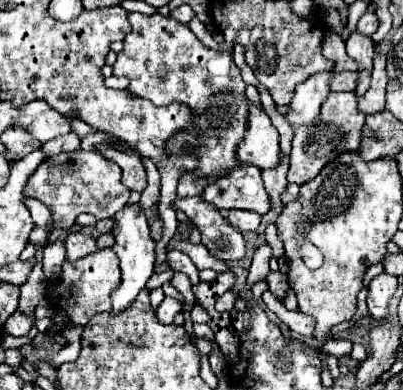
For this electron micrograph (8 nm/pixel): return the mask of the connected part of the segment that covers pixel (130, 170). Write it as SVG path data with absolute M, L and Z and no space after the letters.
M101 145L97 149L99 153L103 153L105 157L113 159L121 171L123 171L123 185L129 191L143 191L147 187L147 177L145 177L145 167L141 163L141 157L137 153L121 153L115 151L111 145Z

